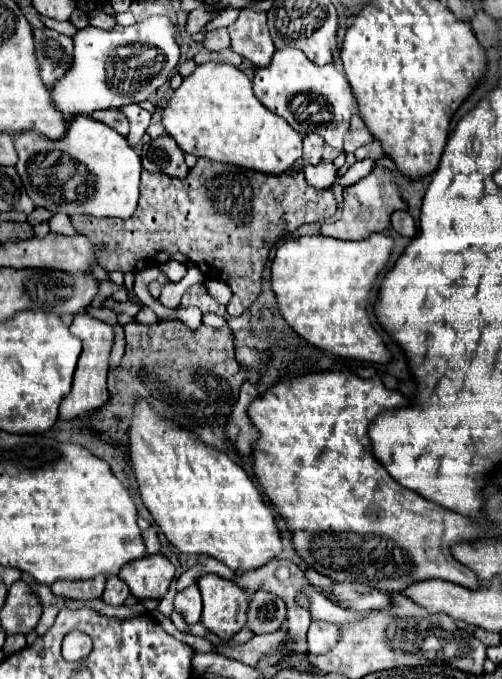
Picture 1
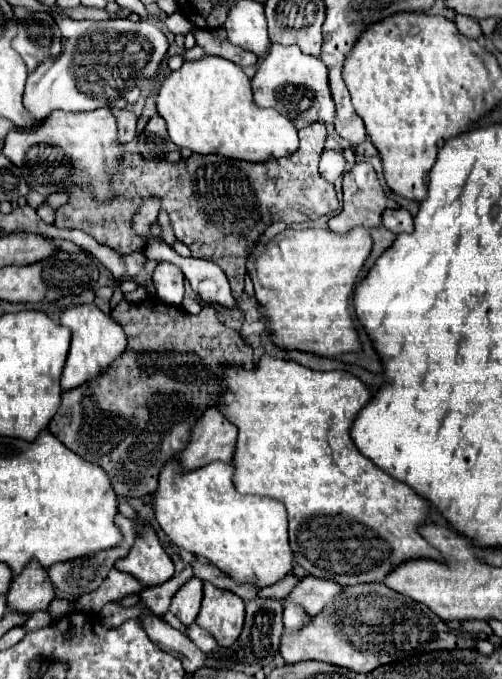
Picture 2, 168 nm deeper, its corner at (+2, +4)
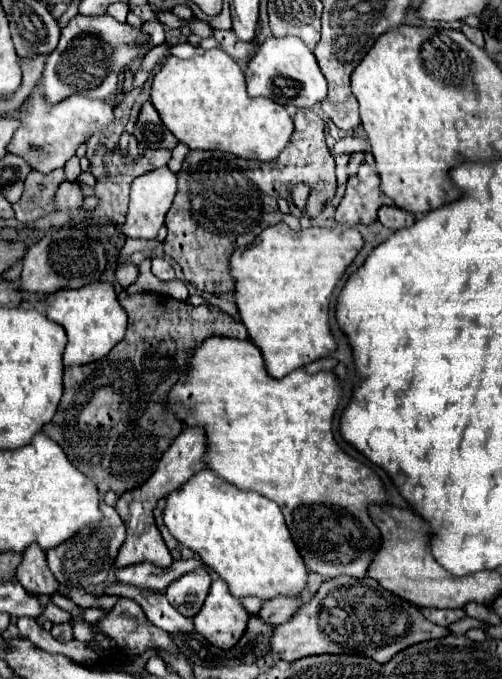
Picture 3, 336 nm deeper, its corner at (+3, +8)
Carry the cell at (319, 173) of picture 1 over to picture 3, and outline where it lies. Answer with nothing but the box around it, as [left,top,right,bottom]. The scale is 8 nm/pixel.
[332,136,367,154]

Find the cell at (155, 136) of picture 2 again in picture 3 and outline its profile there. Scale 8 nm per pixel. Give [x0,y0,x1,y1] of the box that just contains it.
[133,102,177,150]

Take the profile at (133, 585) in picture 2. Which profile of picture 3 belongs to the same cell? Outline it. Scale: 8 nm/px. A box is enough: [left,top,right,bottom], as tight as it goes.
[117,558,207,592]

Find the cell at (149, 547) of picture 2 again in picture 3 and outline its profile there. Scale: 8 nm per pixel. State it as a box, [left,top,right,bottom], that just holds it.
[115,426,207,568]

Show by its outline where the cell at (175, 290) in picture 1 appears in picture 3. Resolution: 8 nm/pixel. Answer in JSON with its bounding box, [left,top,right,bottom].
[151,258,175,282]

